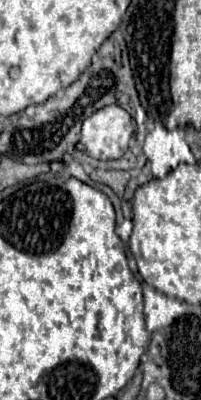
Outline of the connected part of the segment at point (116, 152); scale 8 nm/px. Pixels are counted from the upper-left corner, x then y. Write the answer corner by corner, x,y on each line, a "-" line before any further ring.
106,105
82,123
82,143
94,159
120,159
132,135
132,117
120,105

